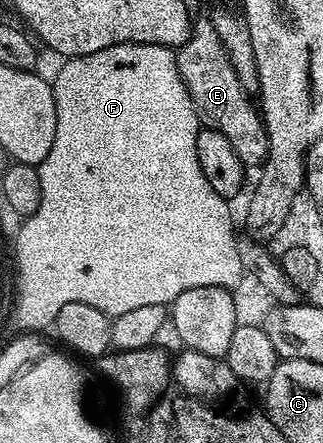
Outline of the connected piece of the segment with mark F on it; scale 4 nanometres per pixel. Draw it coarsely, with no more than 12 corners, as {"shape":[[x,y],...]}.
{"shape":[[161,44],[65,59],[16,324],[241,277]]}

